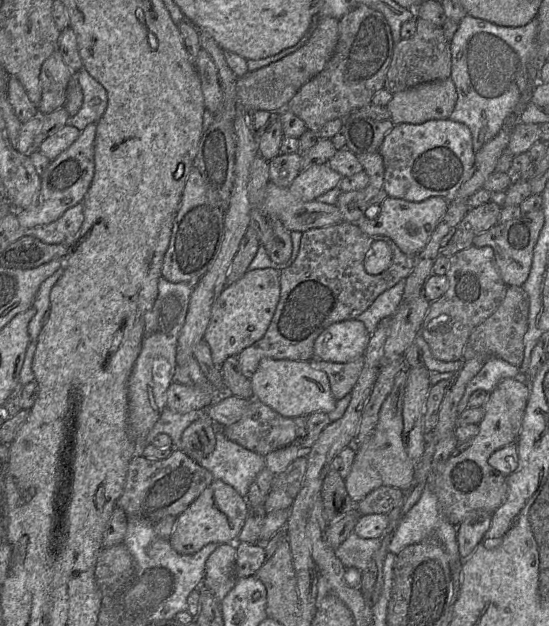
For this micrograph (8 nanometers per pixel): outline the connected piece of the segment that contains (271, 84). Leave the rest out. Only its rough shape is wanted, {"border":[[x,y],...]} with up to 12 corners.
{"border":[[319,17],[294,53],[238,80],[244,111],[279,112],[335,53],[339,21]]}

